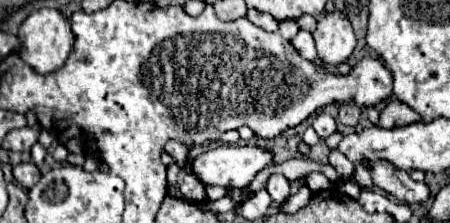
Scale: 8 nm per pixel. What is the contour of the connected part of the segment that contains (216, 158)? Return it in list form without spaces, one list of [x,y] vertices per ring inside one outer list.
[[[220,146],[194,158],[186,172],[196,176],[204,186],[244,188],[254,176],[270,164],[270,152],[254,146]]]

